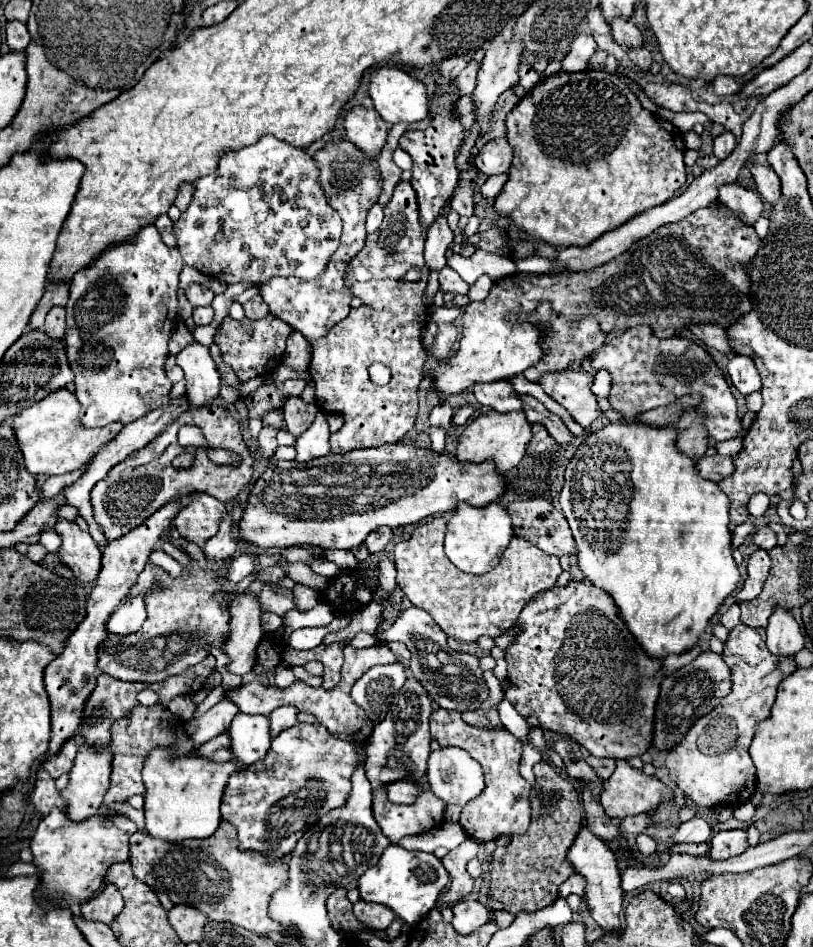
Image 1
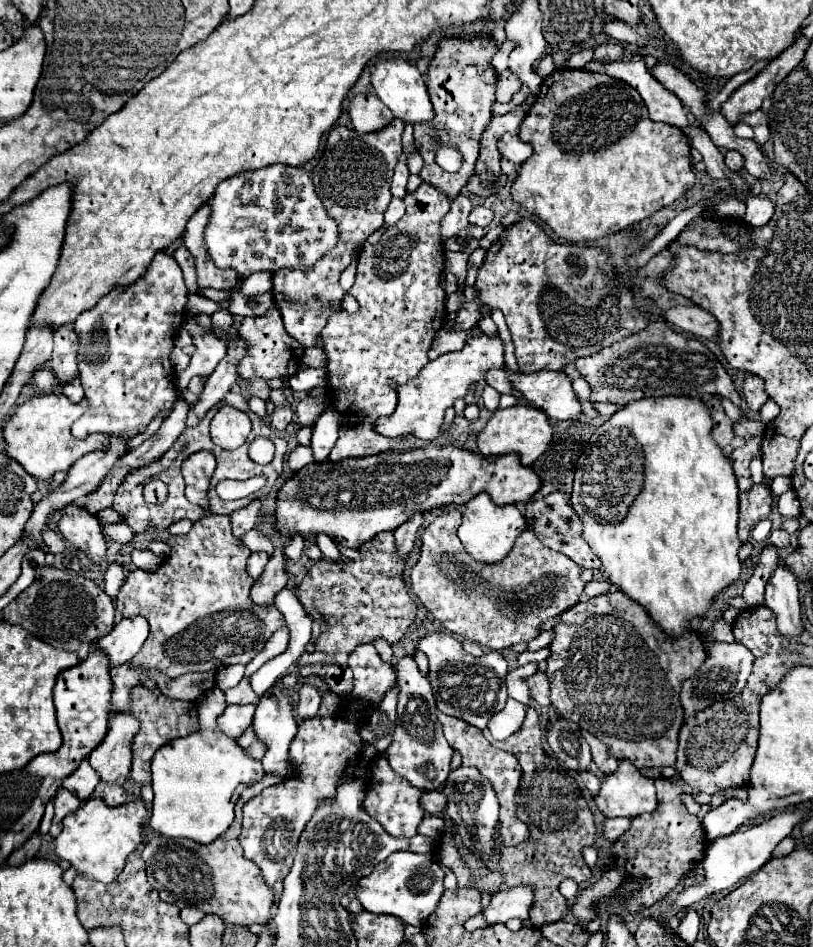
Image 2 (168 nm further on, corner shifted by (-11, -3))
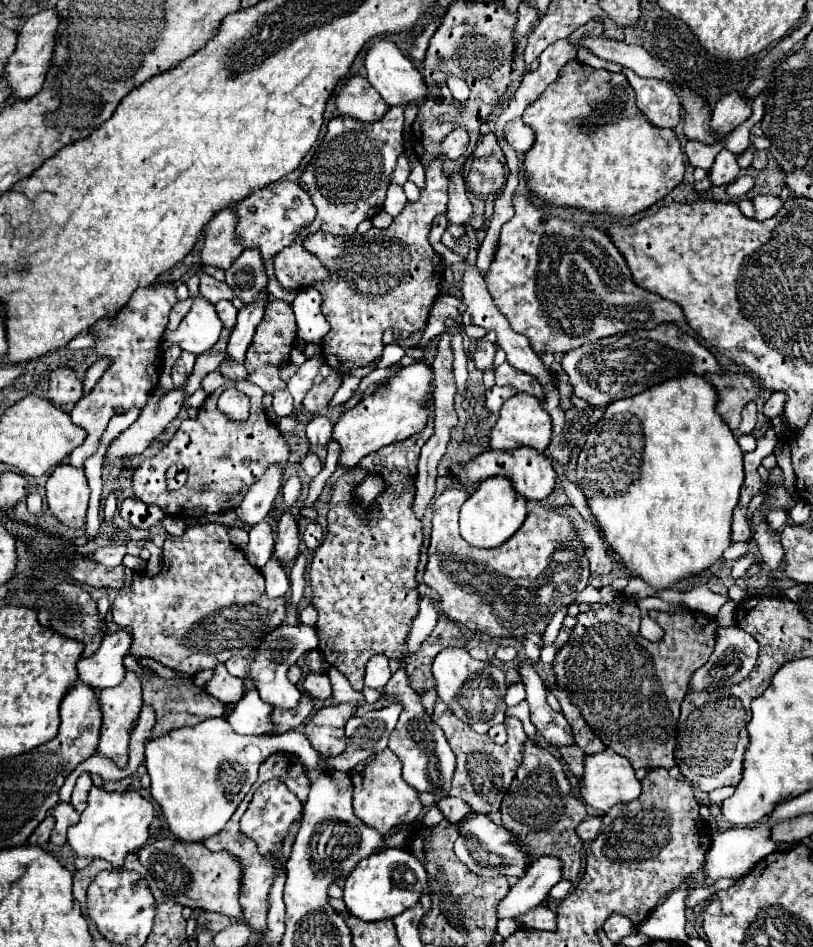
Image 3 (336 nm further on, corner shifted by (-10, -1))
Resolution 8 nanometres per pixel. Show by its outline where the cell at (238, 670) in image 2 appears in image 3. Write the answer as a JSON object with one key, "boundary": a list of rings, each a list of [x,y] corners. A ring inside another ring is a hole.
{"boundary":[[[280,625],[278,629],[274,629],[266,639],[264,645],[260,645],[260,653],[256,657],[230,657],[226,661],[226,669],[228,673],[234,677],[246,677],[250,681],[254,681],[252,685],[260,691],[262,701],[270,703],[274,709],[294,709],[300,701],[300,691],[296,685],[292,685],[286,677],[286,671],[290,665],[294,665],[298,661],[300,655],[304,655],[306,651],[312,651],[318,647],[318,637],[316,637],[316,629],[308,627],[308,625]]]}

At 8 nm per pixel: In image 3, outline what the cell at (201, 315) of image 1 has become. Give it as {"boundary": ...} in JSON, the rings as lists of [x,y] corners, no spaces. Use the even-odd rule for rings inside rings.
{"boundary":[[[218,301],[216,305],[216,313],[218,313],[218,317],[220,317],[220,321],[224,323],[224,327],[232,327],[234,323],[236,323],[236,315],[238,315],[238,311],[236,311],[236,307],[230,303],[230,301]]]}

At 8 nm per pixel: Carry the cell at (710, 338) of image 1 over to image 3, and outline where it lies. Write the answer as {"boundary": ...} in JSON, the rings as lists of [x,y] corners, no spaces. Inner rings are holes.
{"boundary":[[[514,195],[514,211],[514,217],[502,225],[498,249],[488,273],[484,273],[484,279],[496,307],[508,317],[516,333],[530,339],[530,347],[538,357],[544,353],[564,355],[570,349],[578,349],[616,333],[654,329],[660,323],[686,321],[680,305],[634,283],[624,255],[604,231],[592,225],[574,225],[560,217],[552,217],[544,209],[534,207],[524,195]]]}

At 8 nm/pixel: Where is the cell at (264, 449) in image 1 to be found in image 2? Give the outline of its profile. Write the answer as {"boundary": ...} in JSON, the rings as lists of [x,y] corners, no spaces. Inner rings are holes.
{"boundary":[[[275,407],[275,411],[271,413],[269,417],[271,421],[271,427],[277,431],[277,433],[283,433],[285,427],[293,421],[293,407]]]}

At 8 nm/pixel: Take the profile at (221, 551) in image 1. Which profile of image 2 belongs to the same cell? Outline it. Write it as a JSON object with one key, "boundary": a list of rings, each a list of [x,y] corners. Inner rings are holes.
{"boundary":[[[253,501],[243,509],[237,509],[231,513],[231,523],[233,523],[233,535],[237,539],[241,539],[247,531],[251,531],[257,525],[259,519],[259,511],[261,511],[261,501]]]}

